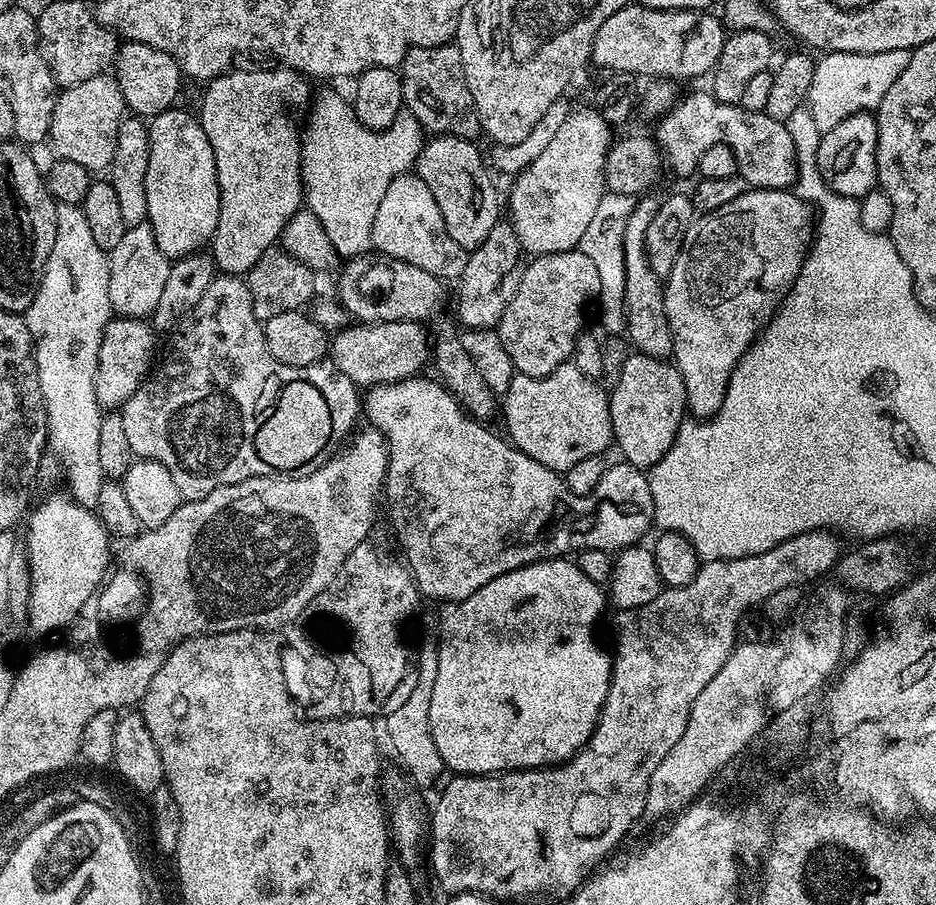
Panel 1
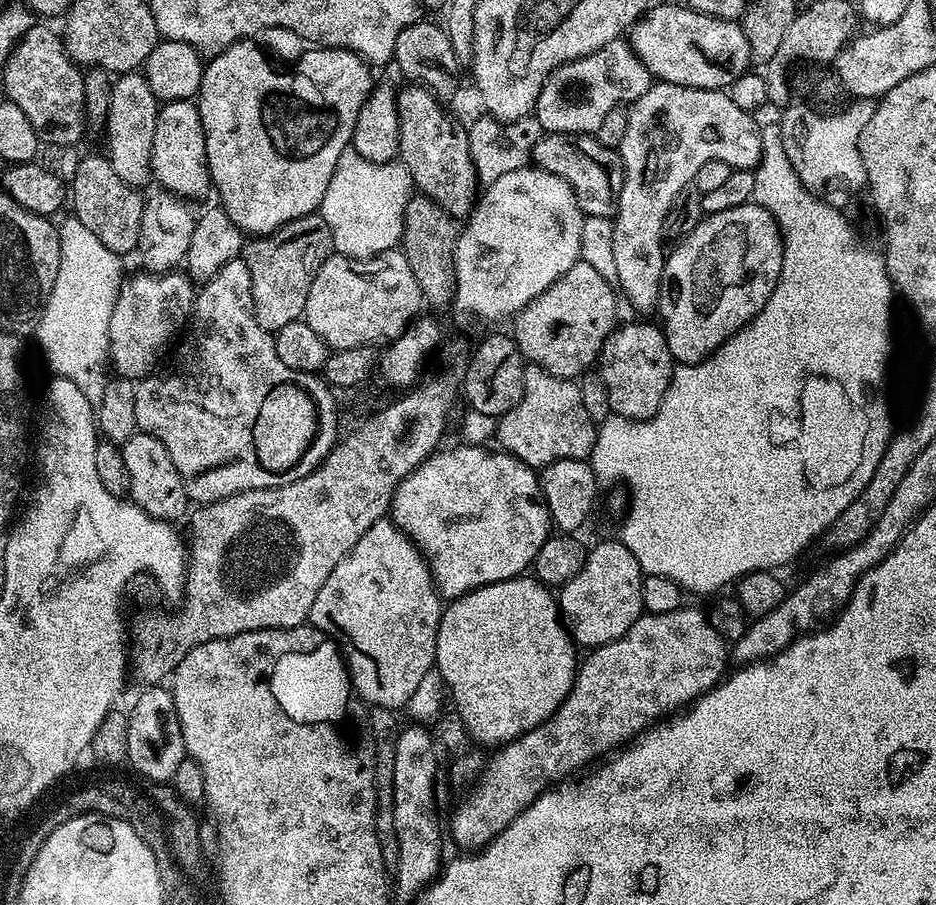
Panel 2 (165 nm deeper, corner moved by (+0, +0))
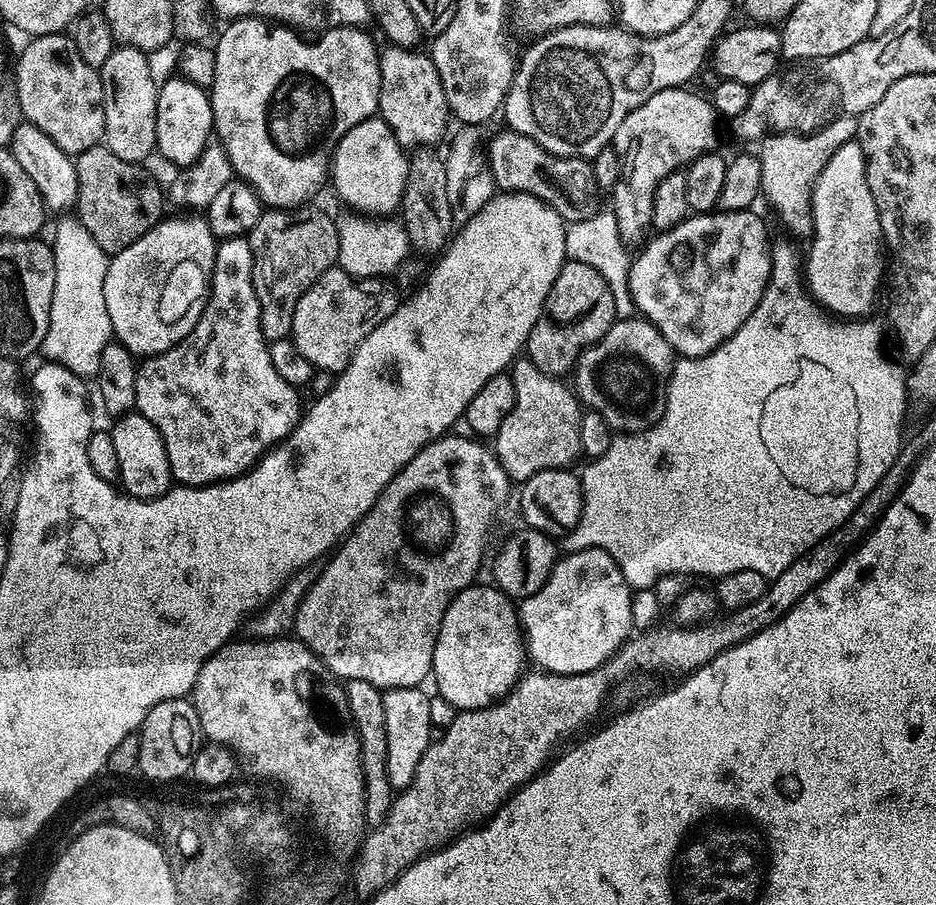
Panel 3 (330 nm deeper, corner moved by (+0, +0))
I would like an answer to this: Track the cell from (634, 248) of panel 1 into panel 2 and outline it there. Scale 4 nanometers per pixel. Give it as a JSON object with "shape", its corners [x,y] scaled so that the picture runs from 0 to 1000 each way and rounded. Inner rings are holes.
{"shape":[[[708,91],[698,92],[690,99],[690,104],[686,104],[681,110],[675,112],[673,118],[670,120],[672,139],[669,140],[668,155],[662,159],[660,165],[662,175],[667,179],[667,204],[662,211],[662,219],[658,222],[656,231],[656,246],[654,253],[656,254],[656,294],[660,298],[660,307],[662,313],[660,315],[661,322],[681,340],[684,345],[692,345],[702,339],[705,330],[705,316],[709,308],[709,290],[712,286],[712,274],[705,271],[705,264],[712,257],[712,244],[719,233],[720,227],[724,218],[739,203],[741,192],[746,192],[746,187],[754,179],[760,177],[770,177],[779,181],[784,188],[787,186],[797,186],[800,188],[807,187],[808,182],[812,180],[812,171],[814,170],[814,152],[812,147],[814,145],[813,138],[808,138],[809,129],[804,125],[793,122],[785,113],[778,107],[777,101],[766,99],[764,97],[734,97],[728,93],[712,93]]]}

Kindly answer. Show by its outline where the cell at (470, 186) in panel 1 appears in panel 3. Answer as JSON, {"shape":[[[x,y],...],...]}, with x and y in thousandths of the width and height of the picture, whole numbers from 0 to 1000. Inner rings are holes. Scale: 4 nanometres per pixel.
{"shape":[[[422,51],[411,54],[406,57],[406,131],[413,135],[433,166],[465,161],[479,141],[481,125],[472,99],[472,86],[468,86],[460,61],[453,59],[452,62],[449,55]]]}

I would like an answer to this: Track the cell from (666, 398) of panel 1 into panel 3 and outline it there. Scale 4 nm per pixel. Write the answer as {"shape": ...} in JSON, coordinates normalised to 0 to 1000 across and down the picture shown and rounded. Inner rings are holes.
{"shape":[[[659,352],[639,379],[624,386],[613,408],[613,429],[621,448],[643,457],[659,478],[687,477],[707,462],[719,401],[718,383],[693,354]]]}

